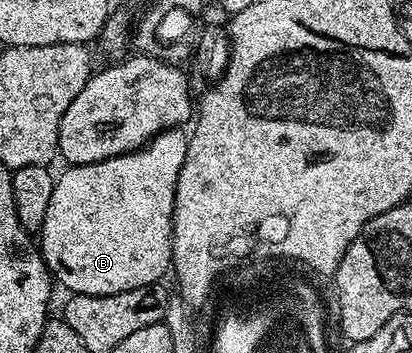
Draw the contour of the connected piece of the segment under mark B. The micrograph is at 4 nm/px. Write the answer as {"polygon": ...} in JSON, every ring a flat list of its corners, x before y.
{"polygon":[[169,128,139,148,137,152,127,152,121,156,115,156,102,162,93,164,74,164,65,167,61,176,55,177,56,185,54,194,50,194,50,206,46,209,46,222,42,222,38,233,38,247,44,256,44,261,49,272,64,288,69,288,69,293,81,296,105,296,106,294,122,294,126,290,138,290,151,284,160,284,164,275,169,275,172,267,172,215,174,214,174,198,178,186,178,174,182,170,182,162,186,162,186,150,188,149,188,136,180,128]]}

